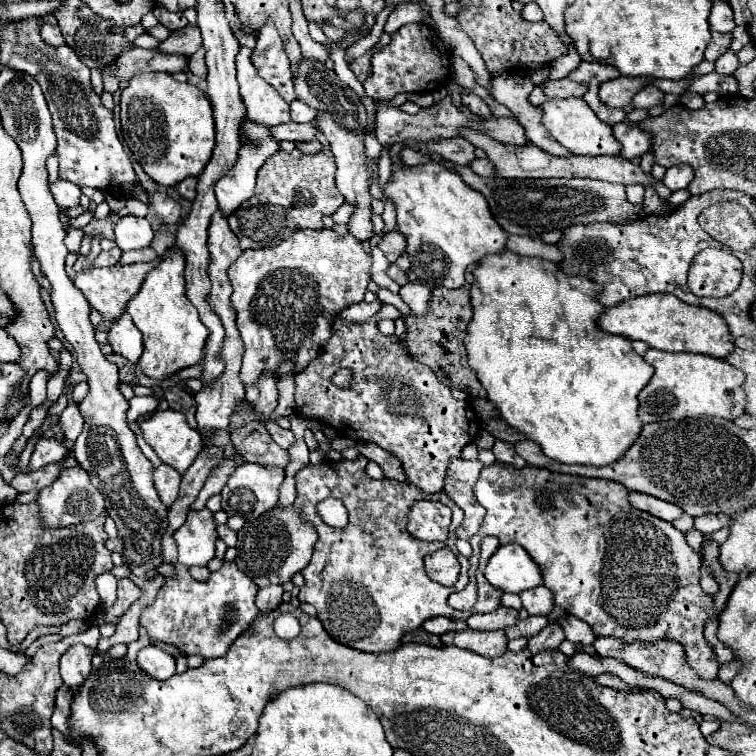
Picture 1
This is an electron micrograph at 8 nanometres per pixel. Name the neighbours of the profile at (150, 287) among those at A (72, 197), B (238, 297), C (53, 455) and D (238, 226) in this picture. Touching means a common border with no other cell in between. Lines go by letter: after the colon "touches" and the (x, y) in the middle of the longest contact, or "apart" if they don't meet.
A: apart
B: apart
C: apart
D: apart

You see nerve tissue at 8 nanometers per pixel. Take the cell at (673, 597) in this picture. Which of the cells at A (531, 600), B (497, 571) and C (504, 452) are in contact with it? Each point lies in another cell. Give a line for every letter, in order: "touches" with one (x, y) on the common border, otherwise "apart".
A: touches (552, 593)
B: touches (530, 557)
C: touches (510, 464)

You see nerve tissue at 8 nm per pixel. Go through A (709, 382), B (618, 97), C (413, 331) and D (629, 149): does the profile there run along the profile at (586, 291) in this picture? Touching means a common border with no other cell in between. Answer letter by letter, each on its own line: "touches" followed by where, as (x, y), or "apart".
A: touches (642, 389)
B: apart
C: touches (465, 349)
D: apart

